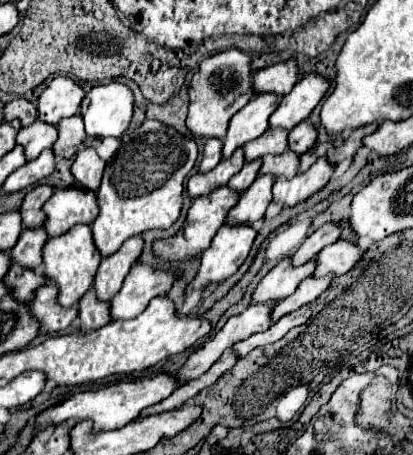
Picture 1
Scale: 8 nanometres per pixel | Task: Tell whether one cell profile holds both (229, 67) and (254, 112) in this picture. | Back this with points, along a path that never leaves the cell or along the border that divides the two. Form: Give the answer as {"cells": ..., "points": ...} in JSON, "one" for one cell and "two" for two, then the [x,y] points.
{"cells":"two","points":[[223,140],[226,137],[233,115],[245,107],[245,105],[248,105],[249,101],[256,94]]}

